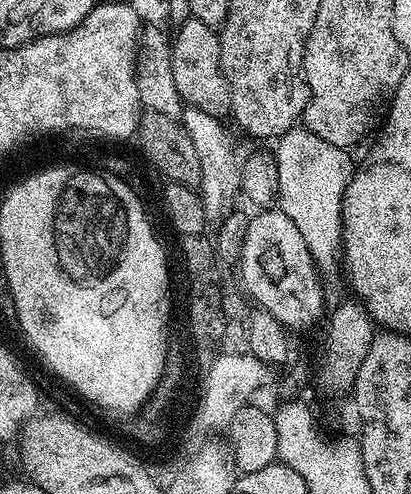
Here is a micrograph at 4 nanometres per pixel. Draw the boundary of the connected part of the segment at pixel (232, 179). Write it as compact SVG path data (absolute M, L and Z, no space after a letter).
M186 106L182 110L179 120L189 134L191 143L194 144L195 155L201 166L201 179L198 188L207 222L211 225L219 225L236 210L235 203L241 195L239 157L235 155L233 143L226 129L222 127L224 124L220 118L210 117L199 108Z

